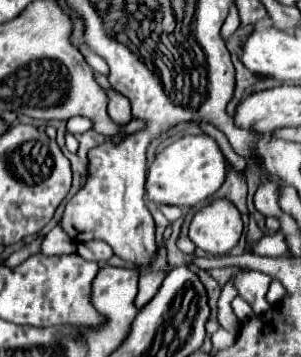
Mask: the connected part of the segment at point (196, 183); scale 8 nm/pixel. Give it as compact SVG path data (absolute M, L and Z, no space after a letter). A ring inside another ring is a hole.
M187 134L157 154L147 174L147 198L155 204L197 206L211 198L225 182L227 160L217 142L207 134Z

